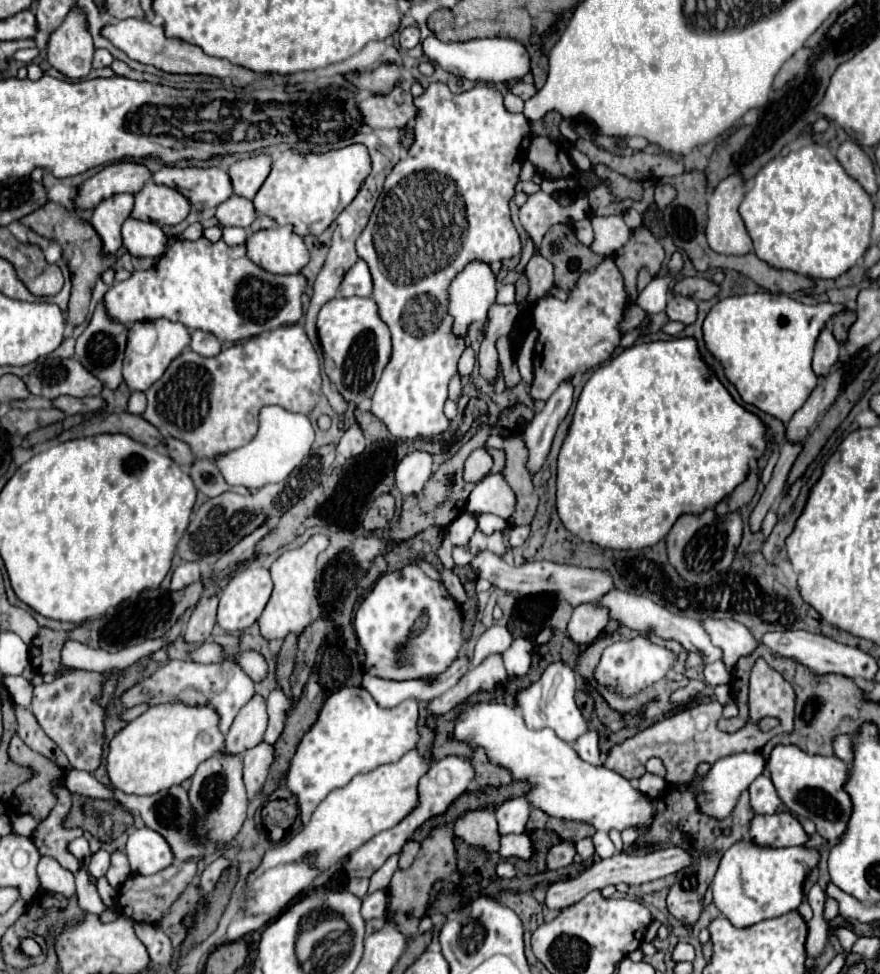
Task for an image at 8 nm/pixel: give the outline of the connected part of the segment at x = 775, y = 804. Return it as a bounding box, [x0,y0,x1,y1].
[749,776,781,814]

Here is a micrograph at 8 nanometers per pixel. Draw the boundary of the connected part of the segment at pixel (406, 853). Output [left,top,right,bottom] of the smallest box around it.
[399,842,419,868]

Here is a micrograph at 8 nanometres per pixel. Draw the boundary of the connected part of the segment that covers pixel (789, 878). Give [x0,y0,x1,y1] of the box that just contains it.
[711,838,817,928]

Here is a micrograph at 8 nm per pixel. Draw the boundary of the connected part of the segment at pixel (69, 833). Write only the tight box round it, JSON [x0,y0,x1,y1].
[33,786,83,872]

